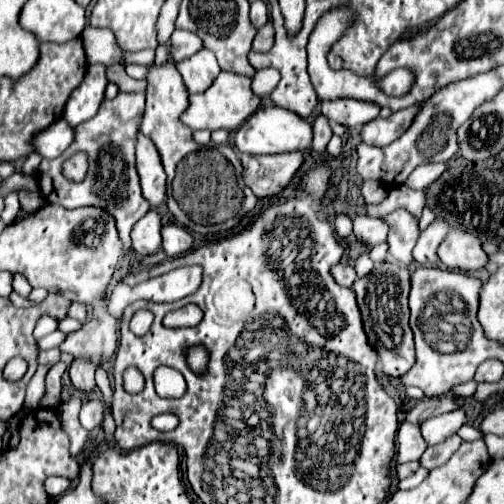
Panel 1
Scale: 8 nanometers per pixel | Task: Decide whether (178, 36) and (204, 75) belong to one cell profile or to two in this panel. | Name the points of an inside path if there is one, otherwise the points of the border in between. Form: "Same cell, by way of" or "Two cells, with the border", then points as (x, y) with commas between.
Two cells, with the border (174, 63), (193, 56), (193, 54), (196, 54), (204, 47)

